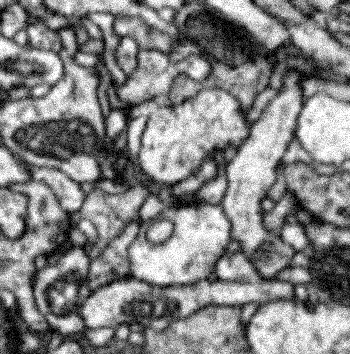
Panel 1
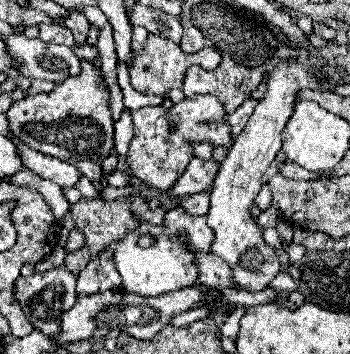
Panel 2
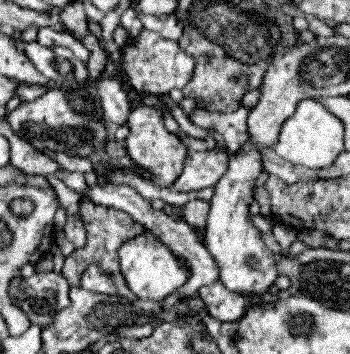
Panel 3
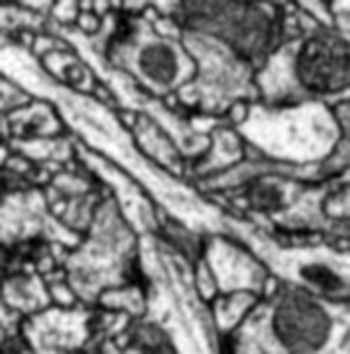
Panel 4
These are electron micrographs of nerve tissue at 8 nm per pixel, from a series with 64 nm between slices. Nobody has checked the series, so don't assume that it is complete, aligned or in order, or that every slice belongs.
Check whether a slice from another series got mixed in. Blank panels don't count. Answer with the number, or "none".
none

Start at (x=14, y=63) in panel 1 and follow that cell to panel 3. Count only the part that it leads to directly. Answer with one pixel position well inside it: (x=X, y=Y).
(x=58, y=64)

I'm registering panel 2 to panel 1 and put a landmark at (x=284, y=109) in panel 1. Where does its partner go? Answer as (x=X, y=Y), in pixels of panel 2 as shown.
(x=272, y=116)

